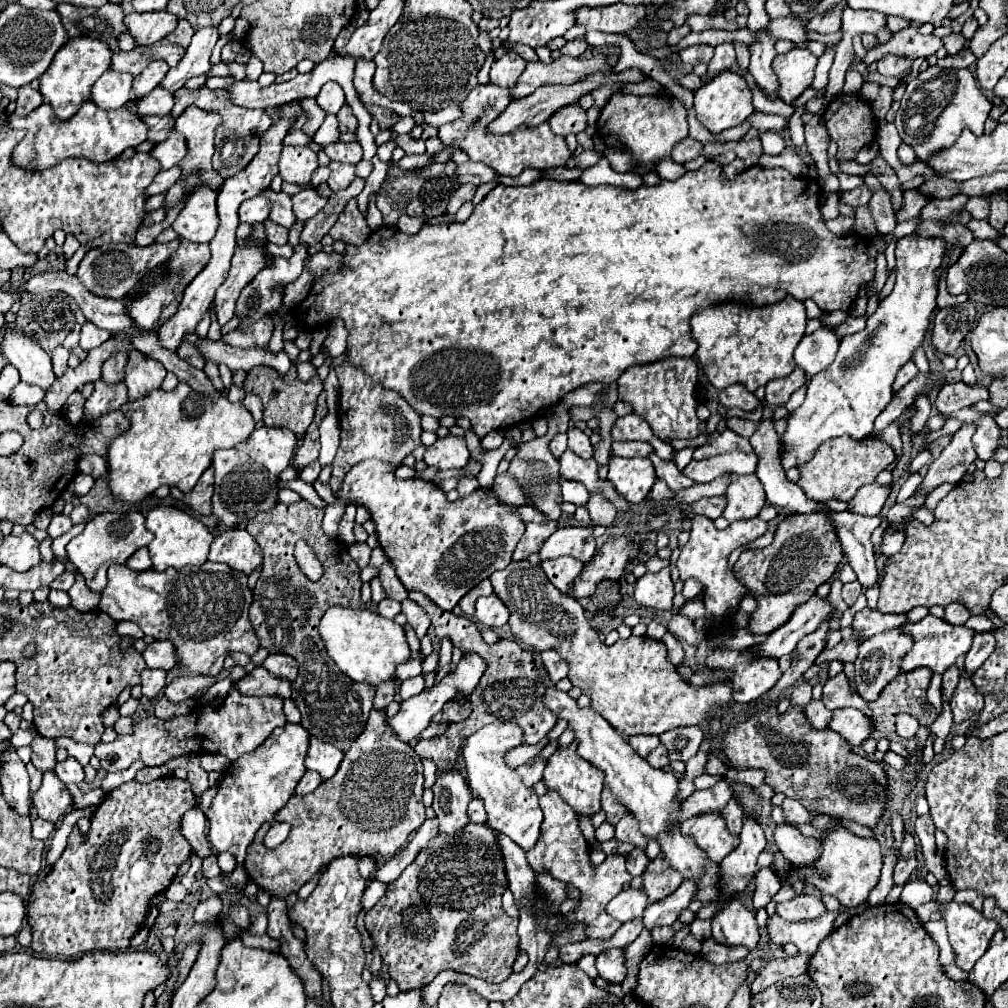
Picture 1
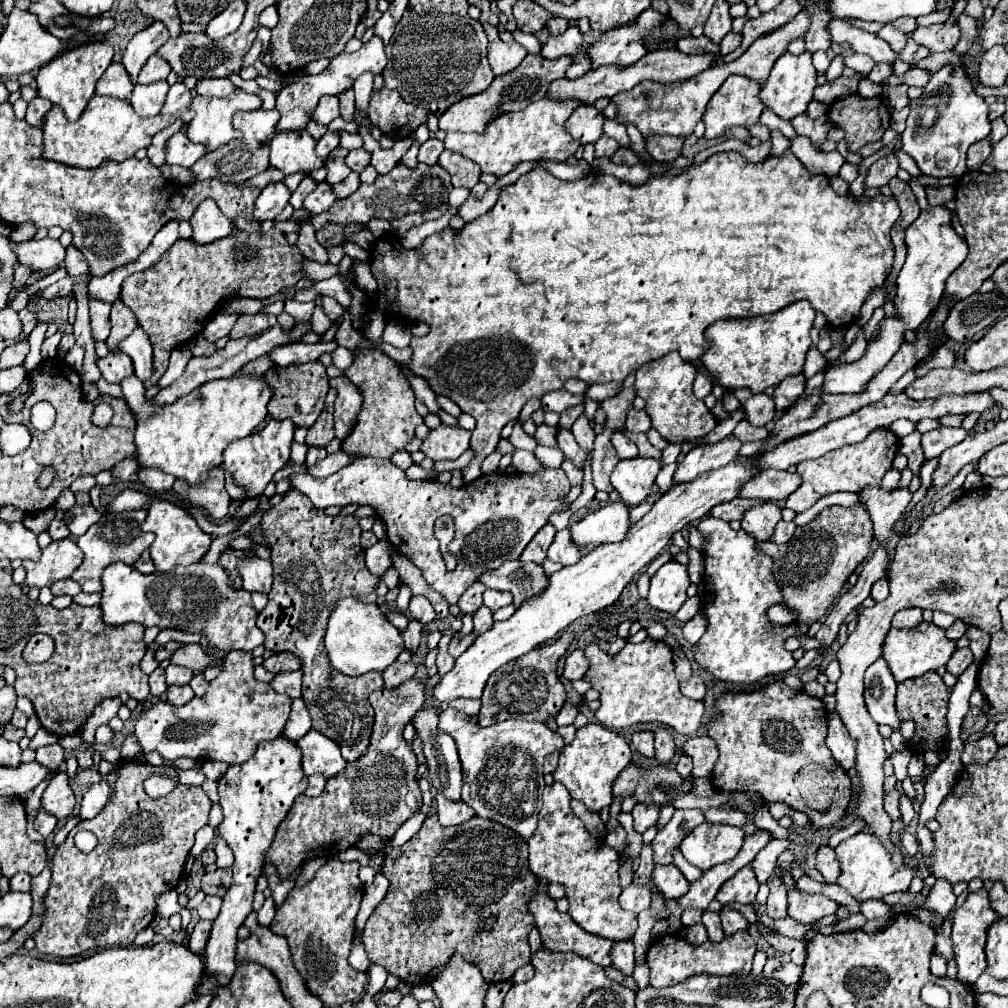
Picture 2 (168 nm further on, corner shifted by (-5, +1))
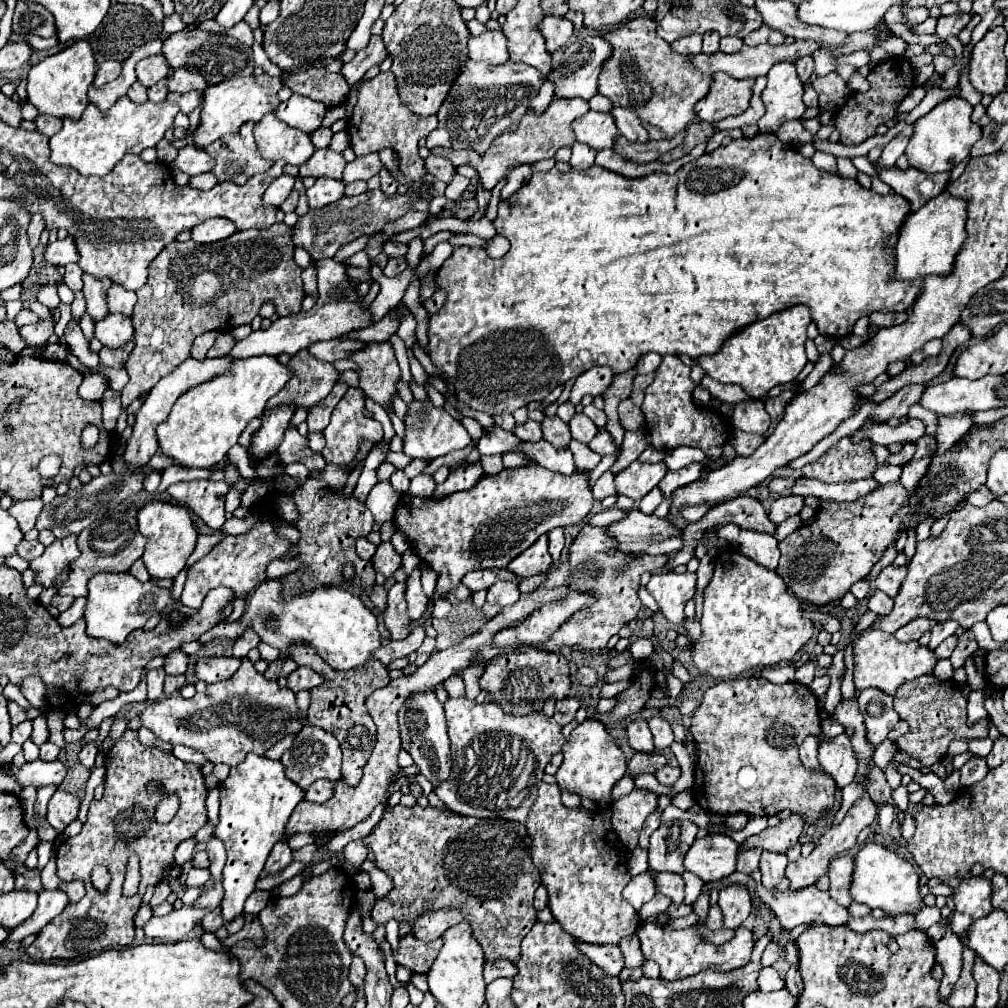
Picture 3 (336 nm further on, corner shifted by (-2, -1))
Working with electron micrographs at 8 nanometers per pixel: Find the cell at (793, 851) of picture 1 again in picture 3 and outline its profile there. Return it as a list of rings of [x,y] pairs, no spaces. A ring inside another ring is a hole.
[[[844,854],[838,856],[828,864],[828,878],[830,878],[830,894],[832,898],[842,904],[850,906],[852,898],[848,896],[848,884],[852,882],[852,856]]]

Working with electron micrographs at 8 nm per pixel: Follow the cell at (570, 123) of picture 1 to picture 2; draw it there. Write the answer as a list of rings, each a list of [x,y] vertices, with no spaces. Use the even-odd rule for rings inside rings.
[[[583,104],[569,116],[565,130],[581,144],[595,144],[603,134],[603,122],[605,116],[593,104]]]

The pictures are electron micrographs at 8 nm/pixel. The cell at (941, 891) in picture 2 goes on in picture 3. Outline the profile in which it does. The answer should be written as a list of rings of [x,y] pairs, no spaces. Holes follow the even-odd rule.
[[[940,918],[938,922],[944,928],[942,938],[934,944],[936,948],[936,962],[942,966],[944,976],[942,976],[942,984],[940,984],[940,994],[944,996],[944,1000],[950,996],[950,990],[954,986],[954,982],[960,976],[960,968],[962,968],[962,942],[956,938],[954,930],[950,928],[950,918]]]

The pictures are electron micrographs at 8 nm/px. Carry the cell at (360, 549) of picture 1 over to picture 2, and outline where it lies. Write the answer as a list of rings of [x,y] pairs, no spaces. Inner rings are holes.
[[[379,540],[375,546],[371,546],[365,552],[365,560],[367,560],[367,570],[375,576],[383,576],[389,566],[391,566],[391,556],[389,556],[389,542],[387,540]]]

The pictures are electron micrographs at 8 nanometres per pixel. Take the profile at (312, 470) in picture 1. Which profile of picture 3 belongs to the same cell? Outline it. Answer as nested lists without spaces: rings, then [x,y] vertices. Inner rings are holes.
[[[288,428],[288,432],[284,434],[284,440],[282,440],[280,448],[278,448],[278,456],[286,464],[300,462],[308,470],[322,470],[324,464],[326,464],[324,456],[320,452],[314,452],[308,446],[308,440],[304,436],[300,436],[296,428]]]

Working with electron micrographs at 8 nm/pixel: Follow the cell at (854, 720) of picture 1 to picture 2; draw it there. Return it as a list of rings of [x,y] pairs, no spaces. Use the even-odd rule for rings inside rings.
[[[837,712],[829,714],[829,734],[827,734],[827,748],[831,750],[833,758],[843,766],[843,770],[851,770],[855,764],[855,740],[847,734]]]

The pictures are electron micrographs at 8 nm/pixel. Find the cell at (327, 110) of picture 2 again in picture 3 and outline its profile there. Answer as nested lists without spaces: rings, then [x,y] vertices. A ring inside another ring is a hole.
[[[292,94],[290,100],[278,104],[278,108],[274,110],[274,116],[292,128],[312,134],[316,128],[322,126],[326,112],[328,112],[328,108],[324,104],[314,102],[300,94]]]

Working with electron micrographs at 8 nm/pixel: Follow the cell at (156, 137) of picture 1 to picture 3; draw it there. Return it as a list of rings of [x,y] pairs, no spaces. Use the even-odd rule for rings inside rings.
[[[170,92],[166,100],[172,102],[172,104],[178,104],[182,114],[190,114],[200,104],[200,92],[188,92],[188,94],[174,94],[174,92]]]

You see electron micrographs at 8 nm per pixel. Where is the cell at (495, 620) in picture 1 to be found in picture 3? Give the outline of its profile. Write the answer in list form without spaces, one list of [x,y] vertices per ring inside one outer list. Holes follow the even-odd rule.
[[[496,582],[492,588],[488,588],[486,602],[504,608],[504,606],[514,604],[518,598],[520,598],[518,584],[512,584],[512,582]]]

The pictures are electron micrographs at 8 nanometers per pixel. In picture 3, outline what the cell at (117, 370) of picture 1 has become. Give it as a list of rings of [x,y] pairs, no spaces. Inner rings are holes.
[[[112,284],[112,288],[108,290],[108,308],[112,314],[124,314],[130,316],[132,308],[136,304],[136,294],[122,290],[118,284]]]

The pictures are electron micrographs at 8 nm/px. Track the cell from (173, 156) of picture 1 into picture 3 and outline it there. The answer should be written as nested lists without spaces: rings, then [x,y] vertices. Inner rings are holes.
[[[184,146],[178,150],[178,156],[170,162],[172,170],[182,170],[188,176],[196,176],[202,172],[210,172],[214,168],[214,160],[202,148]]]

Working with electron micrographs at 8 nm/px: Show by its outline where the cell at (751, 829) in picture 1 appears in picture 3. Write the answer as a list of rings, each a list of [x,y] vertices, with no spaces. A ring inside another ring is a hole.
[[[732,884],[720,890],[718,906],[724,914],[724,928],[738,928],[752,910],[752,896],[744,884]]]

